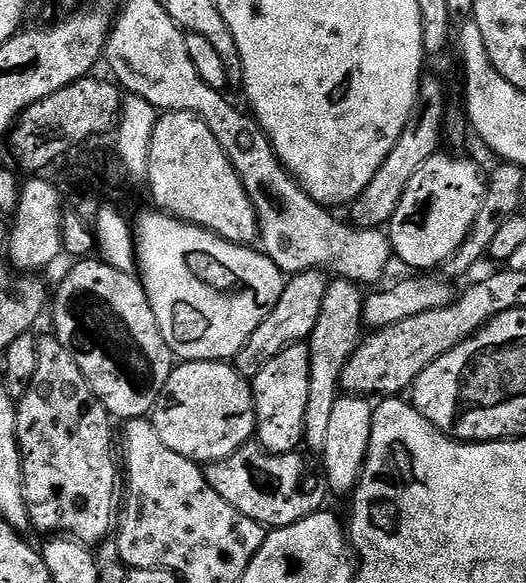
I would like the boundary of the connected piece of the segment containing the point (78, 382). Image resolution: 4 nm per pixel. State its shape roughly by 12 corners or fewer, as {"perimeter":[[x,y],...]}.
{"perimeter":[[59,338],[17,401],[31,529],[95,547],[113,421]]}

